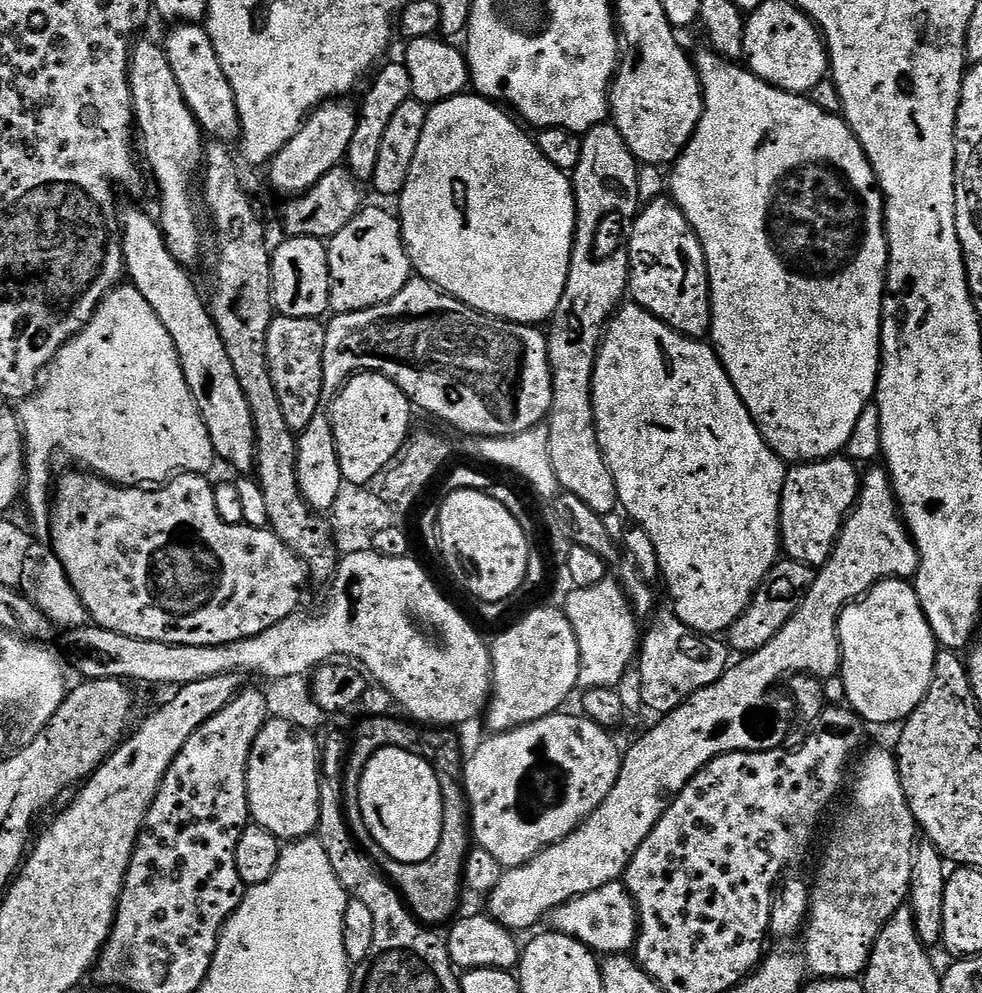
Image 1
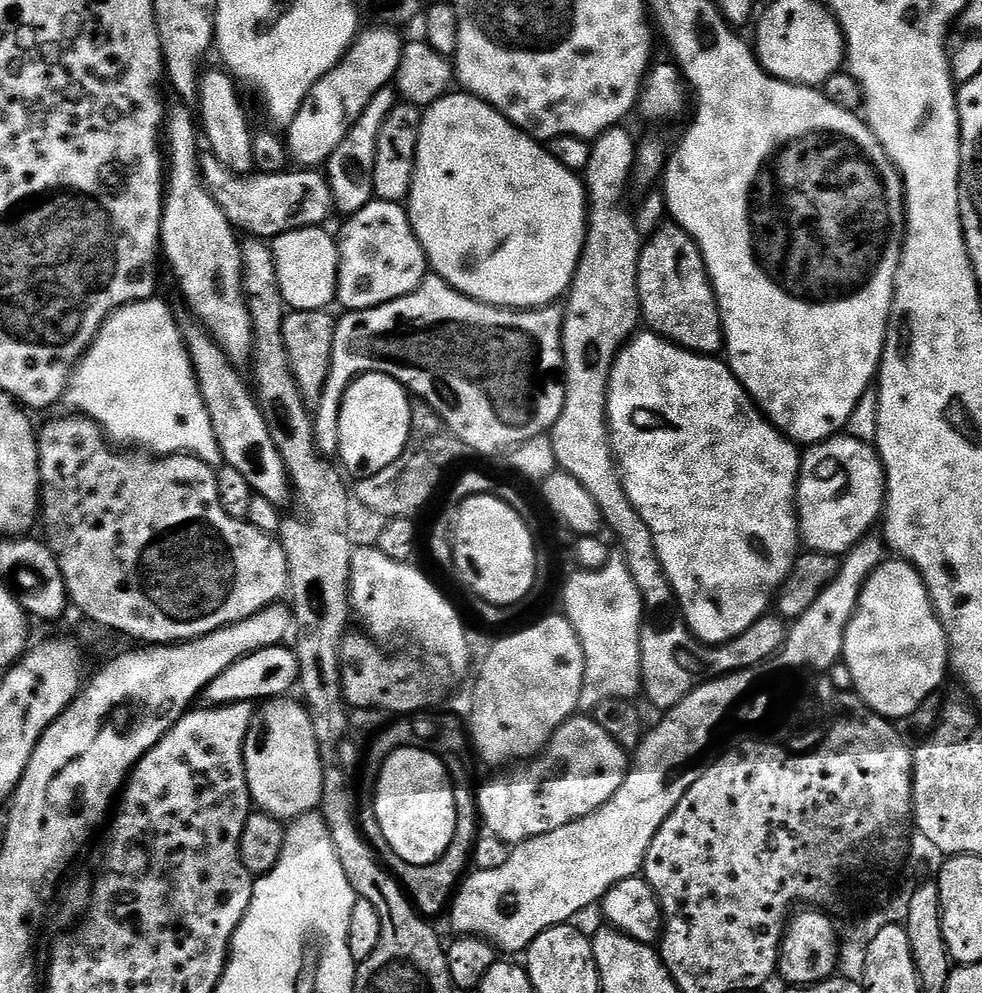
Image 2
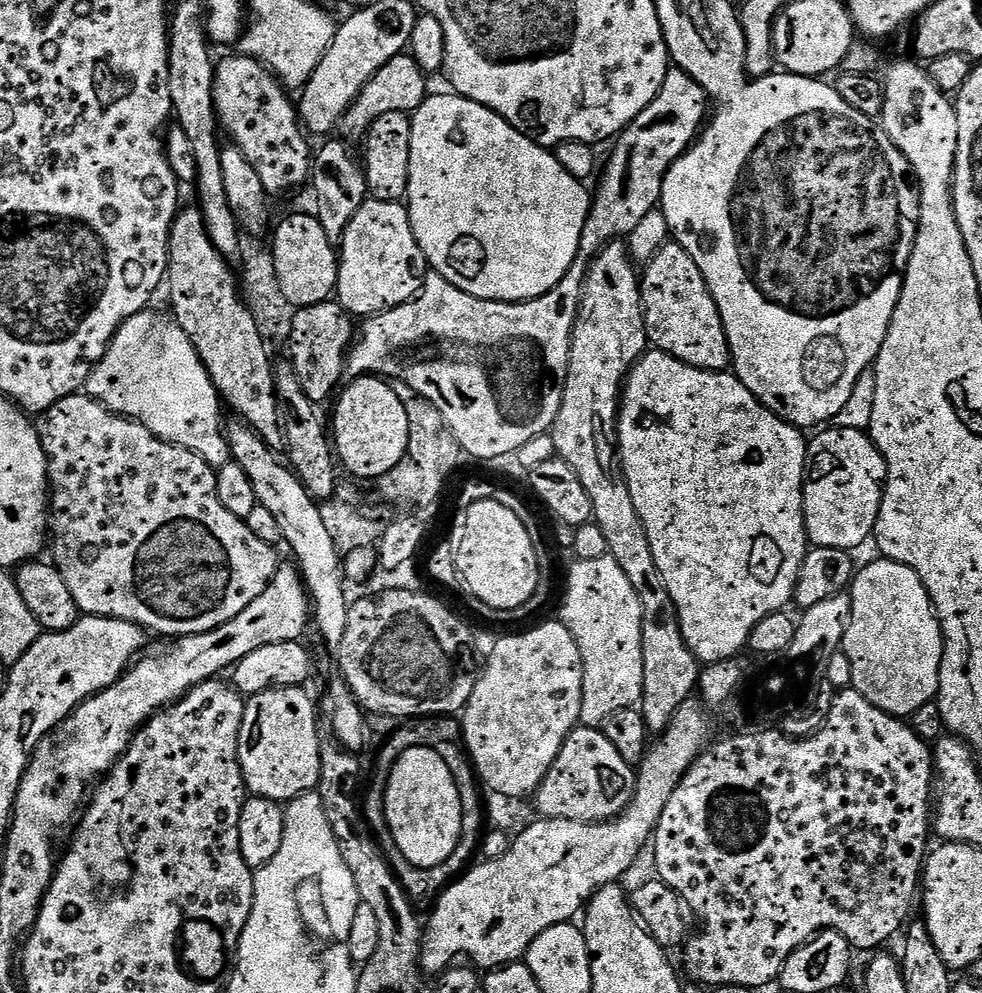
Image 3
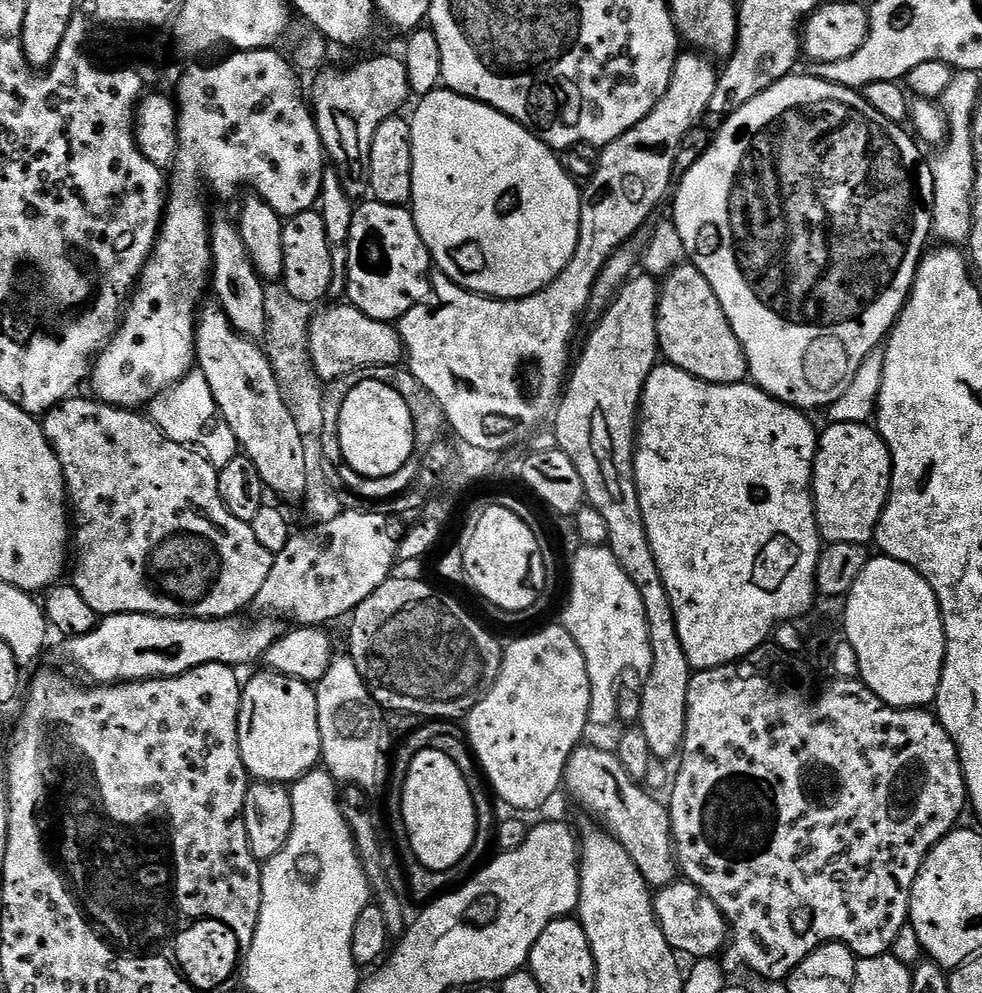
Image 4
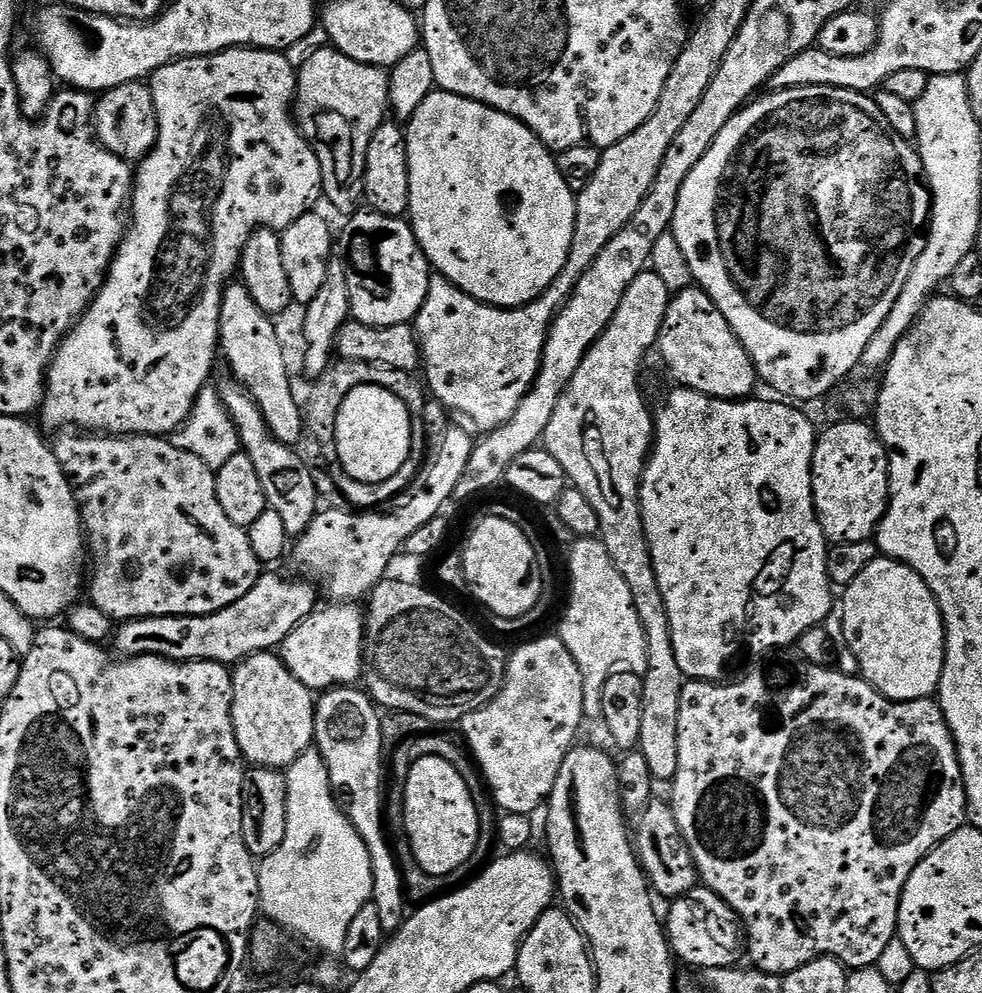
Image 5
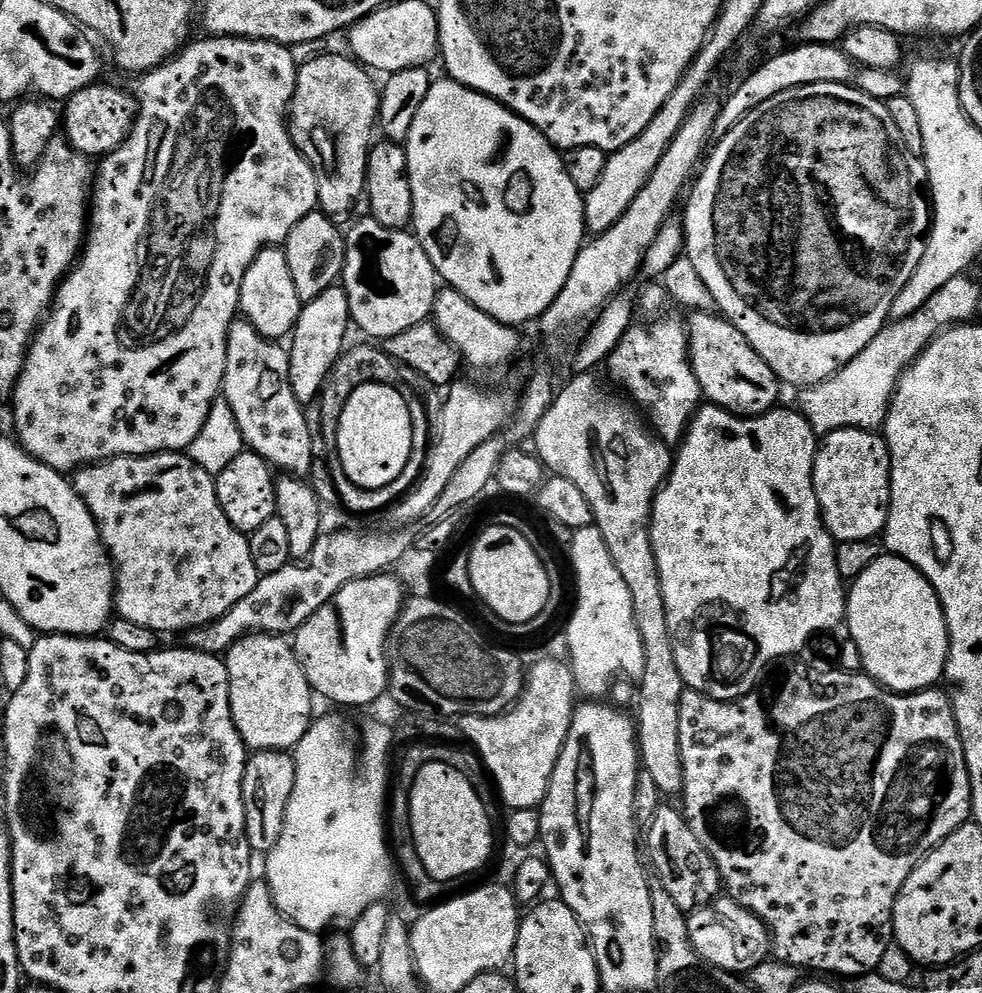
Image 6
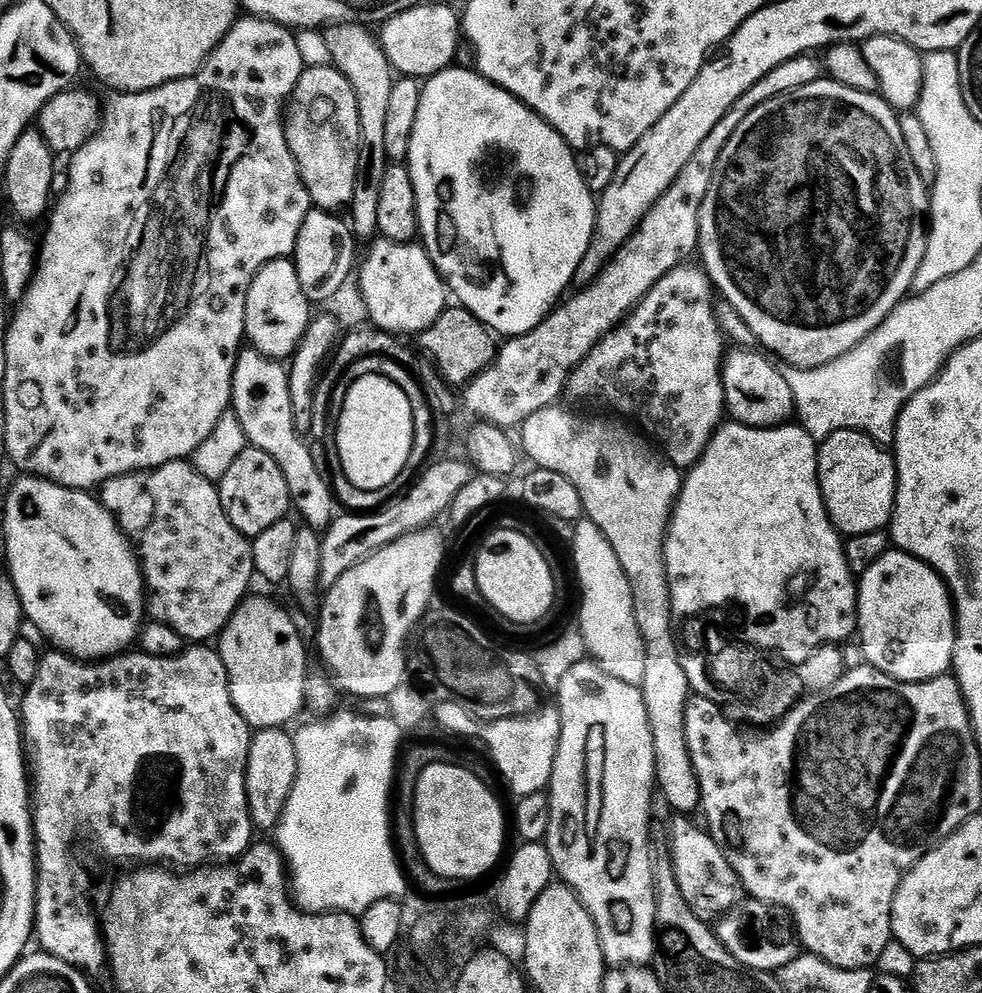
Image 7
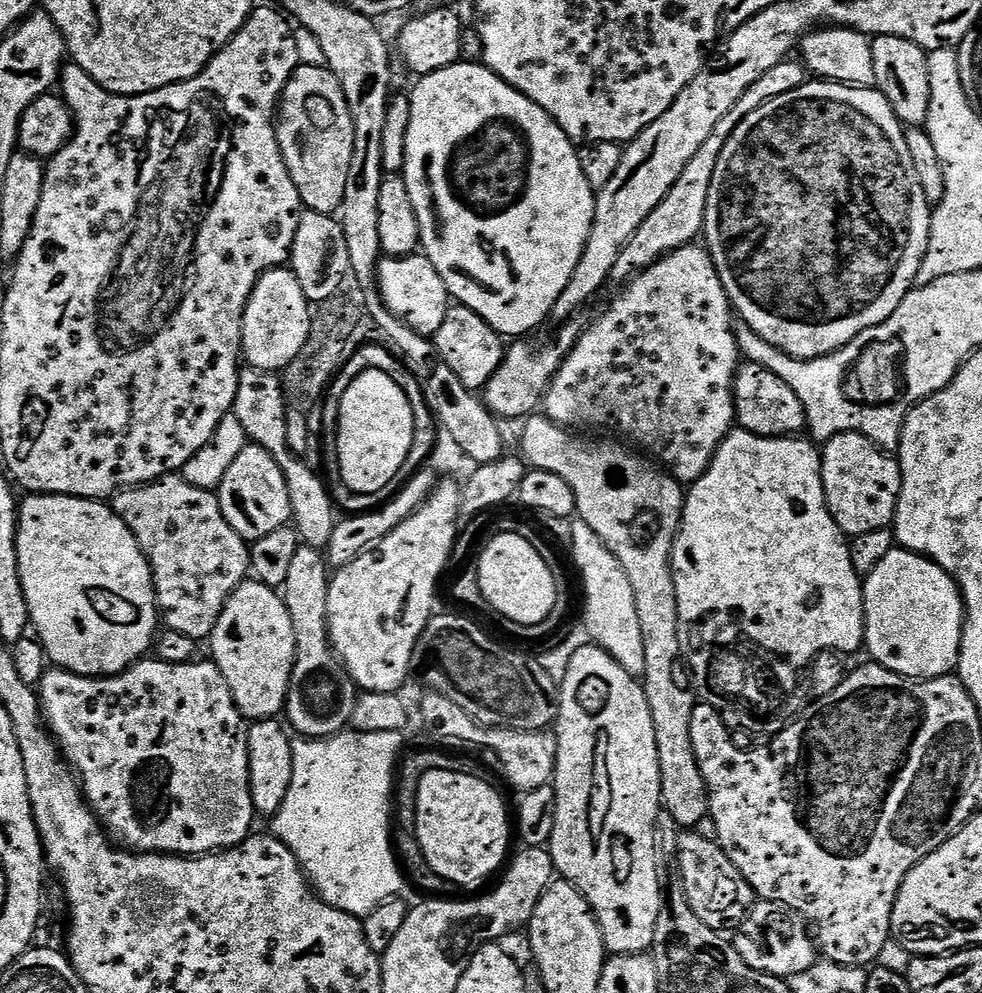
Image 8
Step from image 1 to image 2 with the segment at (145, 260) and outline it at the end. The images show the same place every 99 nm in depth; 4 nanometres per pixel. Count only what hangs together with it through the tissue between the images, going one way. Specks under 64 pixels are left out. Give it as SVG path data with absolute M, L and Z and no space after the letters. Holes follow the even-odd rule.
M199 322L191 323L184 324L182 328L184 349L188 352L196 380L200 384L202 402L206 406L206 414L210 416L210 426L214 428L214 438L220 447L224 464L229 468L238 470L238 474L242 474L242 478L246 478L246 482L250 482L255 495L270 498L270 502L284 506L284 503L289 503L290 500L288 471L284 468L282 458L278 454L278 448L274 446L274 440L270 438L270 430L266 426L266 420L259 404L256 403L253 389L245 381L245 385L240 381L240 376L236 373L239 372L237 367L228 359L228 355L217 346L212 335Z

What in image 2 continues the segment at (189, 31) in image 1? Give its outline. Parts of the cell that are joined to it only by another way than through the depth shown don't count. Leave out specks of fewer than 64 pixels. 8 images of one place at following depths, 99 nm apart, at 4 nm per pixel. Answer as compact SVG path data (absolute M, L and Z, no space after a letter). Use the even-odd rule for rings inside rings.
M227 71L208 72L199 77L198 80L198 124L202 129L202 136L208 139L207 151L222 166L226 166L231 172L238 176L247 176L256 168L254 158L254 131L252 124L248 121L248 112L240 101L241 89L237 81Z

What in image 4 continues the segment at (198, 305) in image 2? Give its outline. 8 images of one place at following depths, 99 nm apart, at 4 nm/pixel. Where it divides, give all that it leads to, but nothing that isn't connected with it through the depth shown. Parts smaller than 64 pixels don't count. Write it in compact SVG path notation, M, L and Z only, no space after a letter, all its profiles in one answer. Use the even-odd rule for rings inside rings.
M205 303L196 317L198 370L206 374L210 394L214 394L214 402L218 402L222 418L226 418L226 426L234 430L234 438L243 455L258 466L265 489L269 493L277 492L284 500L303 501L306 490L303 435L298 432L283 401L268 355L255 339L242 335L234 327L219 303L211 303Z

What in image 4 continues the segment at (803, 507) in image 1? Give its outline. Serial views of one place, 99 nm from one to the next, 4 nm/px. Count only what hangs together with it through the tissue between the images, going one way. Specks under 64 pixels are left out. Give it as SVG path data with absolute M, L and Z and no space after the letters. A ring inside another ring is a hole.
M828 424L819 433L816 445L816 457L812 463L812 501L816 504L816 525L820 528L821 541L833 544L834 542L854 542L865 546L873 543L876 535L876 527L880 521L880 516L884 512L884 503L888 500L888 490L892 486L892 455L888 452L888 447L884 445L884 440L880 437L879 431L868 424Z

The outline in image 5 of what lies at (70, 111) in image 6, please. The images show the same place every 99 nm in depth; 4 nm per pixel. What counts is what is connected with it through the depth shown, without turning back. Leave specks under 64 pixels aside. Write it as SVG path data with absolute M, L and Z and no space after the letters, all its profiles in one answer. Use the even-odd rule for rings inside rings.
M147 83L123 84L103 93L94 104L94 135L102 147L129 162L139 162L156 145L158 122Z

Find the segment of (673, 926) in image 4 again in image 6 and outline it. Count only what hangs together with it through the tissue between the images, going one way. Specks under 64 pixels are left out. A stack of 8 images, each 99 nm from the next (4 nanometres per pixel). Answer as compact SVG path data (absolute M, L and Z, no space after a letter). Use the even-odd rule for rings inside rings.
M717 898L700 908L691 909L686 923L696 953L706 962L717 964L727 972L748 974L752 968L768 960L772 952L772 936L768 933L768 927L731 898Z

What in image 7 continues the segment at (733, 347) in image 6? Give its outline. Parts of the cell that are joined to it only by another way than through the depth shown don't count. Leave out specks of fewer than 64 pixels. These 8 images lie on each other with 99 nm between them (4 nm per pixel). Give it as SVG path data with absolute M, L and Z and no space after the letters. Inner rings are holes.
M744 346L732 351L729 351L722 360L724 403L727 415L735 423L745 424L747 428L779 428L780 425L789 423L794 416L794 405L790 386L786 386L783 371L779 367L776 369L777 365L759 351L749 350Z

